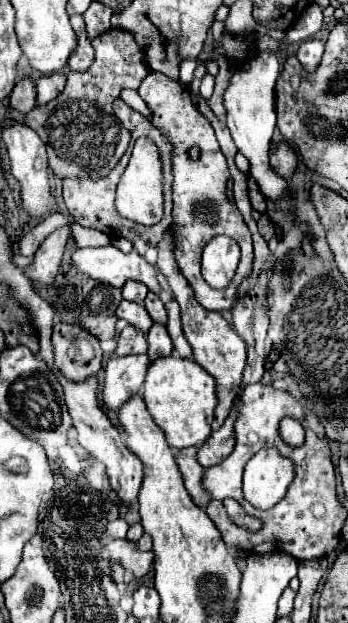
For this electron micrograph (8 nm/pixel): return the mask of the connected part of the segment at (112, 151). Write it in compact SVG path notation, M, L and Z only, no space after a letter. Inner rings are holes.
M110 29L92 39L96 57L88 71L68 73L68 83L62 95L42 107L34 107L24 125L32 127L48 147L50 167L58 177L100 177L112 171L116 159L124 155L130 131L114 117L112 103L126 87L140 87L142 79L150 73L144 53L134 35L124 29Z

